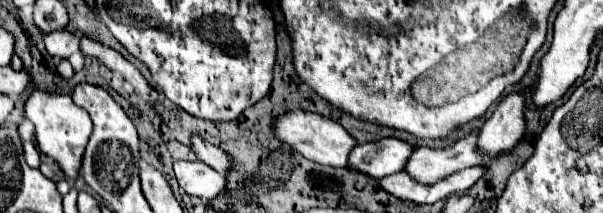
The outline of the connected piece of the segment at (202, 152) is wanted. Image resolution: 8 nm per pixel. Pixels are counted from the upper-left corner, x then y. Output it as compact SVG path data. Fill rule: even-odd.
M192 137L192 149L200 157L200 161L204 161L206 165L210 165L218 173L230 173L230 171L234 171L234 159L226 151L222 151L220 147L210 145L210 143L202 141L200 137Z

